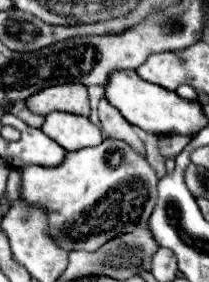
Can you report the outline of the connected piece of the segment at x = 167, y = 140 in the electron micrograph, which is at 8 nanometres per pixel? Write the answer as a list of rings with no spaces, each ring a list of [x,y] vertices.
[[[159,136],[159,152],[163,156],[177,156],[193,136]]]

